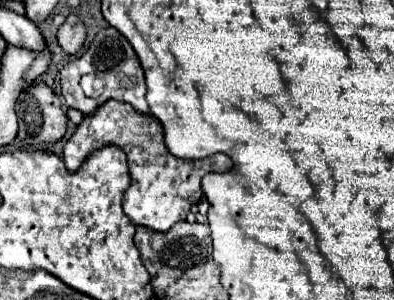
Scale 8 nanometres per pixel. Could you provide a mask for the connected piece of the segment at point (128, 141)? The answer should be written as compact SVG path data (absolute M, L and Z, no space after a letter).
M107 100L93 114L83 116L83 122L75 128L73 136L63 148L65 166L69 172L77 170L81 162L97 148L105 144L117 144L125 150L131 174L131 186L123 194L123 210L133 224L145 224L157 232L169 230L177 220L189 212L189 208L201 198L201 178L207 172L227 172L233 168L233 160L227 154L213 154L203 160L175 158L165 142L161 122L151 114L139 114L131 104Z

